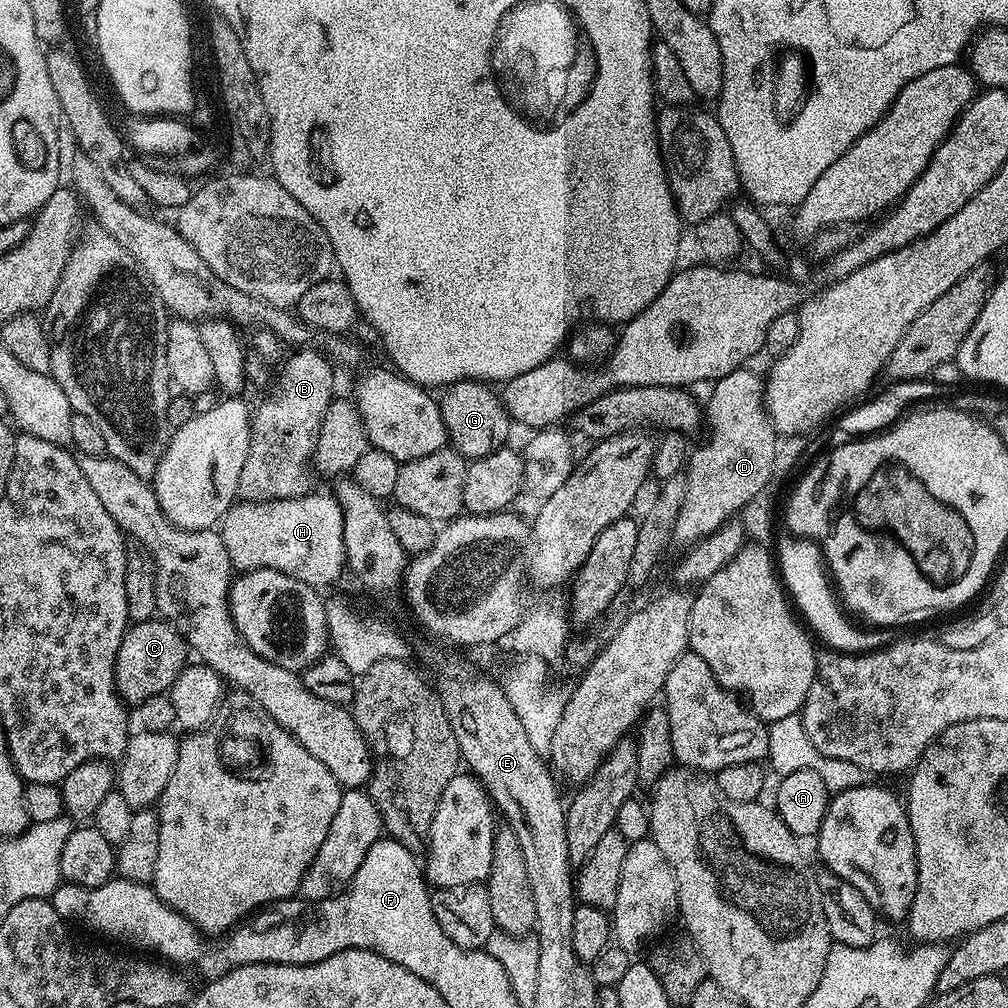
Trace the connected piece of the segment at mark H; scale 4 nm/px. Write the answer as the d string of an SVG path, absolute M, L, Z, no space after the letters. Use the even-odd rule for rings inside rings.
M316 495L270 500L263 504L233 504L218 528L233 569L240 574L259 568L278 570L317 590L324 590L327 584L345 575L342 510L335 495Z

